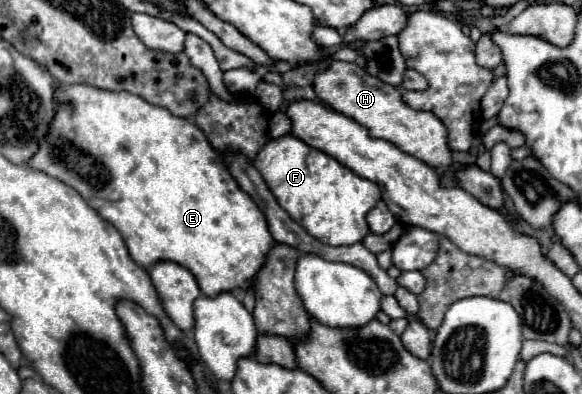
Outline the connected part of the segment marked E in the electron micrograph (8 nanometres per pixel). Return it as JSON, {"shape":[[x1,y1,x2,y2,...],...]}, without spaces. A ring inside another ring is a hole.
{"shape":[[60,84,56,88,56,98,58,98,58,110,50,124,50,132,46,134,46,140,40,144,40,150,30,160,30,166,72,186,106,222,110,222,122,234,128,252,138,266,150,268,156,262,176,262,194,274,202,294,210,298,214,298,214,294,222,294,222,290,230,290,230,292,246,290,246,282,250,282,250,278,258,274,258,266,262,266,262,258,266,258,266,250,274,246,274,238,270,238,270,230,266,230,266,218,262,218,262,210,258,210,258,204,238,186,228,166,222,162,218,152,210,146,202,130,196,124,188,122,186,118,178,118,170,114,166,108,154,106,130,92,110,92,86,84]]}

